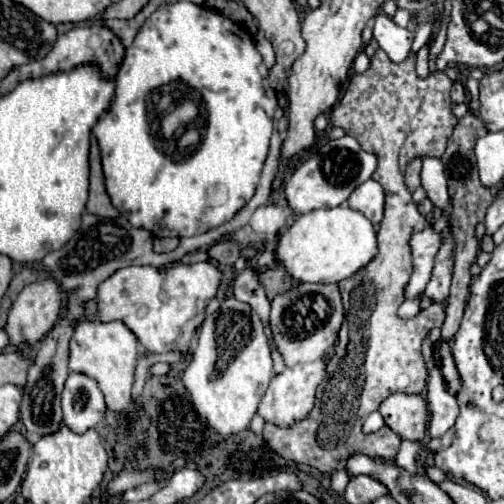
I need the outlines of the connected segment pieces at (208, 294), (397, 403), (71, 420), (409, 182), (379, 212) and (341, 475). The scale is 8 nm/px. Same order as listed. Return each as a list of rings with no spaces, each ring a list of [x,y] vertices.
[[[176,262],[168,270],[154,266],[126,266],[116,270],[98,286],[96,320],[120,320],[134,332],[146,352],[178,352],[184,360],[192,354],[196,330],[204,322],[204,310],[208,302],[218,294],[220,282],[222,272],[212,262]]]
[[[392,394],[388,396],[382,406],[380,414],[386,420],[386,424],[402,438],[410,442],[422,442],[428,430],[428,410],[426,400],[416,394]]]
[[[70,372],[62,392],[64,424],[72,432],[86,432],[94,428],[106,412],[104,394],[96,380],[82,372]]]
[[[414,158],[414,160],[406,166],[404,182],[406,182],[406,188],[408,188],[410,192],[414,192],[414,190],[420,186],[420,168],[422,168],[422,160],[420,160],[420,158]]]
[[[366,180],[348,198],[352,210],[362,212],[370,222],[378,224],[384,216],[384,192],[376,180]]]
[[[338,468],[338,472],[332,476],[332,488],[338,492],[338,494],[344,494],[344,488],[348,484],[348,474],[344,472],[344,468]]]

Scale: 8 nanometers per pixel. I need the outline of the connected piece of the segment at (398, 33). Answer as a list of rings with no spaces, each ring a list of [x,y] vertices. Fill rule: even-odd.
[[[378,14],[374,20],[374,38],[392,62],[402,62],[410,54],[410,42],[414,40],[414,32],[396,26],[386,14]]]

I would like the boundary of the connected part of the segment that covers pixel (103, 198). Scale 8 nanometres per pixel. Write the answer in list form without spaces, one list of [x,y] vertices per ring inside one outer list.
[[[94,136],[90,138],[90,198],[88,198],[86,210],[100,216],[100,218],[120,216],[120,212],[112,206],[112,202],[106,194],[106,188],[104,188],[100,152],[98,152],[98,142]]]

